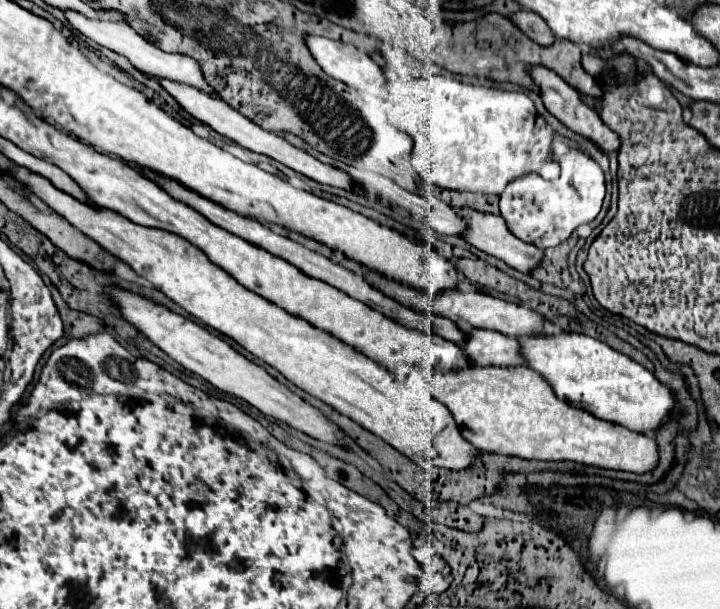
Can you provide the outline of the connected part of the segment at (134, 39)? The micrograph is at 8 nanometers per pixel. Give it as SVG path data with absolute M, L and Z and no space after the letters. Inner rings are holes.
M62 9L62 13L64 13L66 25L70 29L78 31L86 39L92 39L100 47L106 47L106 49L110 49L110 51L114 51L118 55L124 55L136 69L140 69L144 73L158 73L158 77L170 77L170 81L184 81L186 85L198 85L198 89L206 89L208 93L214 93L214 89L210 89L210 85L206 87L206 81L202 81L202 73L198 69L198 63L192 57L174 55L174 53L162 53L158 47L154 47L146 39L138 37L138 33L134 33L128 25L102 21L102 19L90 19L90 17L86 17L86 15L78 13L78 11L72 11L72 9Z

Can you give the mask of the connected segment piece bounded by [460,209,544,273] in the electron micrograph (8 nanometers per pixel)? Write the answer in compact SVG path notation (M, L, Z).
M460 209L460 213L470 213L470 217L474 217L474 229L464 235L468 243L492 257L502 259L504 263L522 273L530 273L536 267L540 267L544 259L542 249L514 237L510 229L506 229L506 223L500 215L470 209Z

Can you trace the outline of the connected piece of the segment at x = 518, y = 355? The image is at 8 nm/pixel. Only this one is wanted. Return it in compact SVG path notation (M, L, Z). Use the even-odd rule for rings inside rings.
M470 329L470 341L460 345L470 353L476 365L492 365L492 367L518 367L526 365L522 357L522 345L514 337L506 337L502 333L486 331L486 329Z

